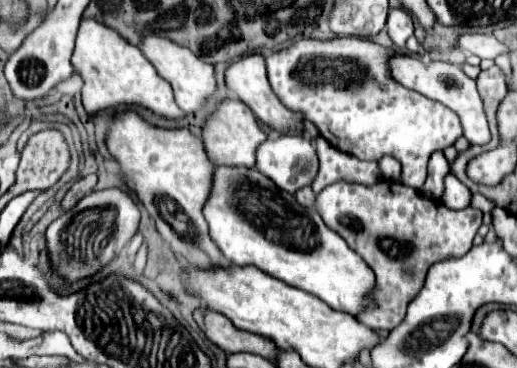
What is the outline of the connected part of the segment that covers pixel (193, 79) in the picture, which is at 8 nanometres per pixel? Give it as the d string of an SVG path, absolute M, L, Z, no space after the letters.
M143 35L141 43L137 45L141 53L149 59L149 63L157 69L157 73L171 85L175 103L185 111L185 113L195 113L201 109L203 101L209 101L215 97L215 75L213 75L213 65L203 63L197 55L193 55L187 47L177 45L175 41L163 37L163 35Z

